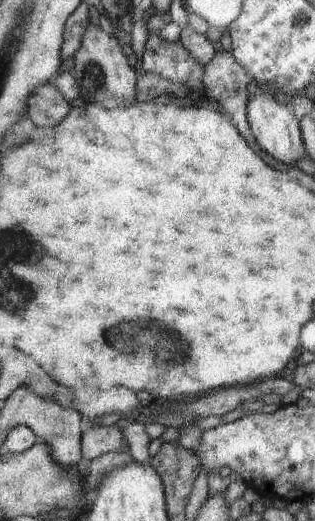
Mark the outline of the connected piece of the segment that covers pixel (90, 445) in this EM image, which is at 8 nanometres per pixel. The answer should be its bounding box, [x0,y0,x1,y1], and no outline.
[84,425,125,463]

